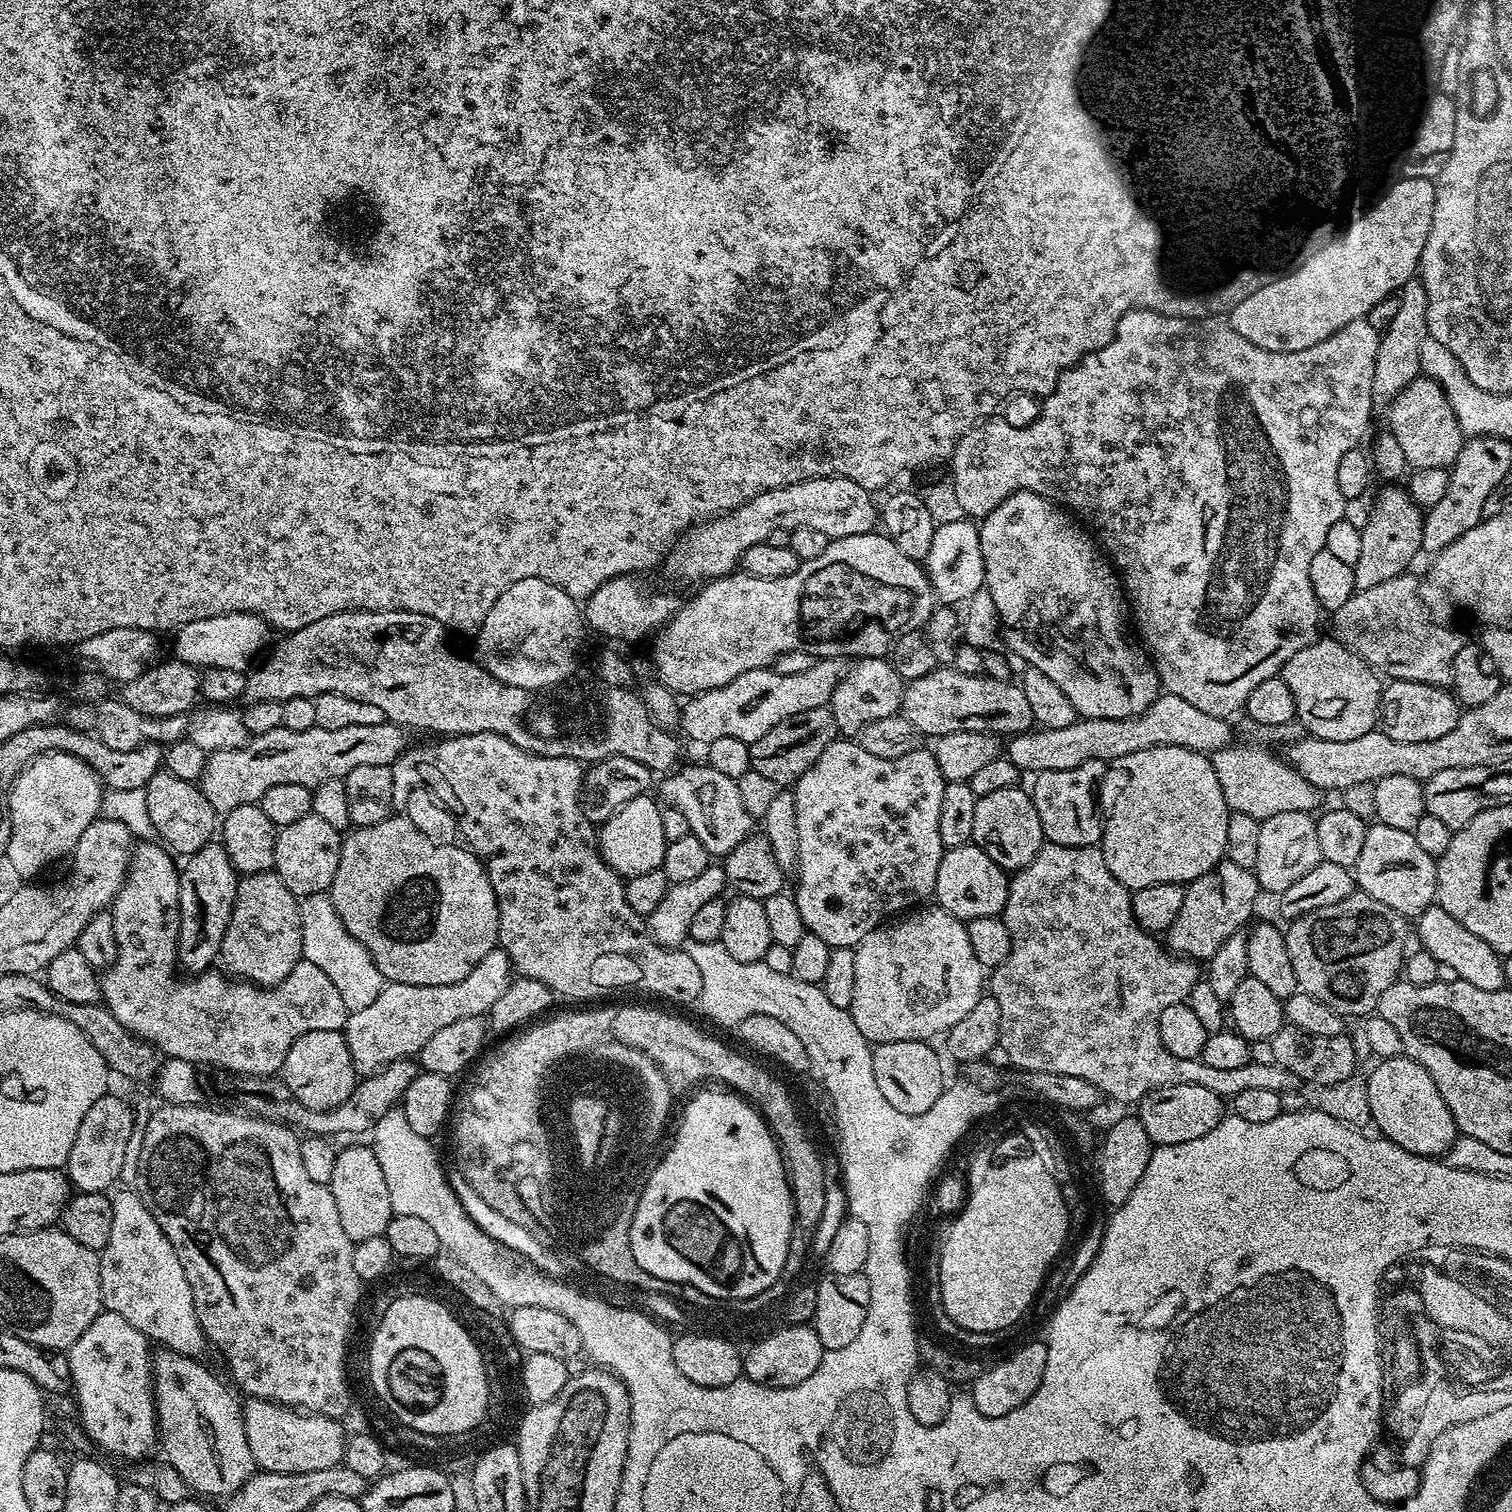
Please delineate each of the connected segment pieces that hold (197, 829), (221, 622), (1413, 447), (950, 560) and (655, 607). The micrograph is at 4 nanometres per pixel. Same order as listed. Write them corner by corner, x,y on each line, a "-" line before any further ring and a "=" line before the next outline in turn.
161,770
154,774
154,778
150,778
144,790
150,821
157,831
159,843
169,852
187,858
202,850
202,846
213,843
218,832
218,814
214,806
206,802
206,794
202,794
193,781
174,778
174,774
=
227,612
214,618
198,618
175,629
171,655
201,670
221,668
247,673
257,657
269,647
268,632
270,625
258,612
=
1426,375
1417,376
1392,399
1386,409
1388,415
1387,431
1398,438
1402,445
1402,454
1406,454
1409,469
1446,468
1458,458
1458,450
1462,450
1465,434
1458,426
1458,418
1454,414
1454,406
1446,398
1442,386
=
971,519
937,524
934,542
930,542
930,554
922,562
927,572
935,599
944,606
956,606
967,602
979,588
985,587
982,542
979,527
=
635,575
615,576
613,580
606,581
594,594
589,596
583,605
582,611
587,627
604,636
613,636
616,640
640,640
644,635
655,633
664,623
676,613
678,600
668,592
651,592
646,585

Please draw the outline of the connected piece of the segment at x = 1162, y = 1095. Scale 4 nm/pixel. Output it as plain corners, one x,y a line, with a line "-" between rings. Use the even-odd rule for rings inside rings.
1175,1084
1162,1086
1143,1096
1138,1101
1138,1115
1153,1145
1177,1144
1202,1138
1202,1134
1210,1134
1210,1130
1214,1130
1214,1126
1224,1119
1226,1104
1221,1096
1214,1094
1214,1090
1206,1090
1206,1086

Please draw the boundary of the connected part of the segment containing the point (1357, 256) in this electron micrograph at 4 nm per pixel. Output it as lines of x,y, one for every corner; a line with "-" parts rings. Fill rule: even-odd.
1424,176
1398,180
1381,200
1317,248
1307,262
1270,282
1270,286
1254,290
1254,294
1232,307
1233,330
1242,334
1246,342
1262,346
1262,350
1306,350
1306,346
1322,342
1346,322
1365,319
1376,303
1399,293
1420,267
1420,255
1434,218
1436,186

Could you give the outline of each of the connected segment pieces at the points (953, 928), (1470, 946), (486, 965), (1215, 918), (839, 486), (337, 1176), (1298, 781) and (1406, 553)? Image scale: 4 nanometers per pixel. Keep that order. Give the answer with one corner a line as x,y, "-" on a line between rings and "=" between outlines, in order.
928,906
917,907
915,910
893,919
891,922
885,922
881,924
880,927
870,930
870,934
866,934
862,938
862,942
855,947
854,1002
852,1003
850,1011
854,1018
854,1026
858,1026
858,1030
862,1030
862,1034
873,1045
885,1044
886,1042
898,1042
899,1040
931,1041
933,1039
932,1036
937,1036
937,1038
943,1037
952,1029
954,1022
961,1020
961,1018
973,1008
974,1002
978,1002
981,996
985,995
986,970
978,962
978,958
974,958
974,950
970,946
970,934
968,933
967,923
958,918
954,918
949,912
939,906
931,906
932,908
924,907
=
1434,902
1421,916
1415,917
1414,929
1421,939
1423,951
1429,952
1439,963
1451,965
1458,973
1459,980
1470,982
1470,986
1478,986
1478,990
1502,990
1506,986
1502,957
1487,942
1482,942
1478,934
1466,930
1466,926
1462,926
1454,914
1446,914
1439,903
=
497,946
490,950
490,954
486,954
486,958
482,958
482,962
478,962
478,966
474,966
474,970
470,970
470,974
466,974
466,978
462,978
462,982
450,982
446,986
385,983
378,998
374,998
374,1002
370,1002
370,1006
365,1006
363,1010
351,1013
342,1029
357,1077
373,1076
390,1062
415,1057
422,1050
422,1046
430,1042
430,1037
436,1031
450,1026
450,1022
458,1022
458,1018
483,1017
491,1012
494,1002
498,1002
498,998
506,991
506,986
512,983
513,979
514,969
510,958
504,953
503,948
=
1227,858
1221,860
1211,872
1202,874
1185,887
1182,910
1178,918
1174,918
1174,926
1170,926
1166,933
1167,947
1177,956
1207,962
1211,956
1218,954
1218,948
1226,942
1226,938
1241,931
1253,919
1252,911
1259,896
1262,896
1262,889
1253,869
1237,866
=
819,476
818,478
810,478
802,482
794,482
785,488
775,488
774,490
766,490
762,494
758,494
753,500
748,500
742,506
738,506
733,512
726,512
723,516
713,516
710,520
705,520
699,524
692,525
675,544
672,545
667,556
662,561
662,569
672,580
700,580
696,582
707,582
709,580
716,580
720,576
727,576
729,572
737,571
742,554
746,554
746,550
750,550
750,546
758,546
759,544
767,544
770,534
774,534
774,530
786,530
793,532
796,528
802,526
810,526
810,530
822,530
822,534
826,534
831,539
846,538
850,534
866,534
873,531
878,524
878,504
872,501
873,493
867,488
858,486
858,482
850,482
850,478
845,476
=
360,1142
349,1143
352,1144
349,1148
341,1147
337,1151
330,1185
338,1206
338,1218
342,1218
342,1230
346,1230
346,1238
350,1238
353,1244
383,1236
394,1215
390,1206
390,1190
386,1187
382,1166
378,1166
378,1158
371,1147
364,1145
363,1148
356,1143
=
1233,743
1226,748
1220,748
1217,752
1211,753
1210,759
1214,766
1214,774
1218,774
1218,786
1222,786
1222,794
1226,798
1229,809
1233,812
1250,814
1255,820
1265,820
1274,814
1283,812
1306,812
1311,813
1312,807
1319,802
1321,793
1294,770
1287,759
1275,756
1268,748
1259,748
1256,744
=
1384,486
1372,504
1372,513
1368,516
1368,525
1361,527
1362,558
1352,565
1354,582
1359,590
1370,590
1370,586
1379,586
1389,578
1405,575
1412,559
1422,552
1422,530
1425,513
1410,498
1407,487

